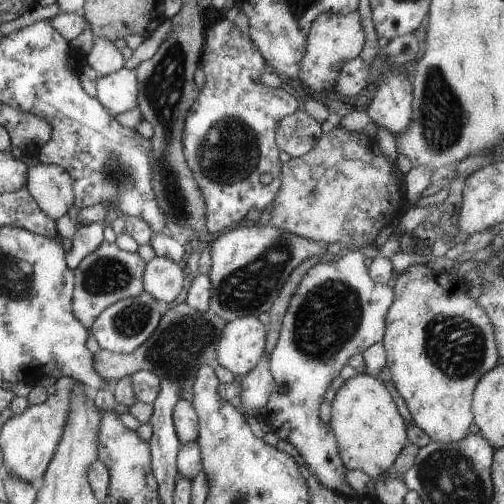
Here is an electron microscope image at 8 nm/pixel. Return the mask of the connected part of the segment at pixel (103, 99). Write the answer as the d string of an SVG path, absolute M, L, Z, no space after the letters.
M119 68L115 72L102 75L95 83L95 98L109 114L130 111L138 106L138 84L134 69Z

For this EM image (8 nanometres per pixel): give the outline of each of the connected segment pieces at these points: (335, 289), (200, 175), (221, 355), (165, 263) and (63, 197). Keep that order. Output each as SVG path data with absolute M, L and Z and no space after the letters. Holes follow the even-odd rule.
M345 248L339 256L315 263L301 277L280 322L277 342L268 356L270 373L276 387L258 414L260 419L269 424L270 432L273 432L278 440L286 440L299 451L317 482L329 490L350 497L356 496L356 493L345 481L345 473L348 470L339 456L333 431L327 423L319 421L319 404L327 388L330 388L331 380L338 376L347 359L354 354L361 354L368 346L378 343L384 335L384 316L392 302L394 292L392 287L386 284L373 282L363 265L364 258L358 250Z
M226 18L221 19L216 24L213 24L211 28L204 31L204 41L199 67L204 74L205 81L201 90L199 90L197 98L194 100L194 103L188 108L188 113L184 120L184 127L182 130L182 151L187 166L193 173L193 178L196 179L196 185L204 198L206 206L206 229L208 230L209 236L214 237L224 230L237 226L237 224L242 224L245 222L245 214L247 214L247 211L251 210L251 208L263 210L266 205L275 198L275 192L278 192L278 188L280 187L280 166L282 165L282 162L279 161L277 157L279 149L274 139L274 130L275 125L279 122L281 117L297 111L297 102L293 96L283 91L283 89L274 89L273 87L262 85L259 80L256 79L265 72L265 63L263 57L256 49L254 42L248 37L248 35L244 35L230 20ZM267 172L271 174L272 181L269 182L269 184L262 184L259 181L259 176L261 176L261 174L267 174Z
M237 317L227 321L215 345L215 361L242 377L261 358L266 343L267 326L255 317Z
M155 255L144 266L143 291L155 300L171 302L183 286L183 273L186 273L186 270L182 265L170 258Z
M37 163L26 170L26 189L51 220L66 214L73 204L71 177L57 165Z

